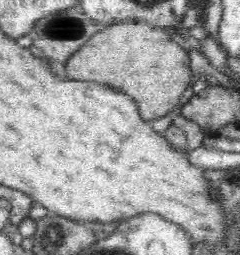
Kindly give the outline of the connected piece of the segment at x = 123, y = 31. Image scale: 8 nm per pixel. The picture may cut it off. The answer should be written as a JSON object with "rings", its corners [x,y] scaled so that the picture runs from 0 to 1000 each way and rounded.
{"rings":[[[588,82],[513,86],[408,122],[267,243],[267,286],[292,314],[400,318],[538,369],[575,412],[588,467],[629,478],[721,435],[800,322],[788,212],[704,149],[700,114]]]}

